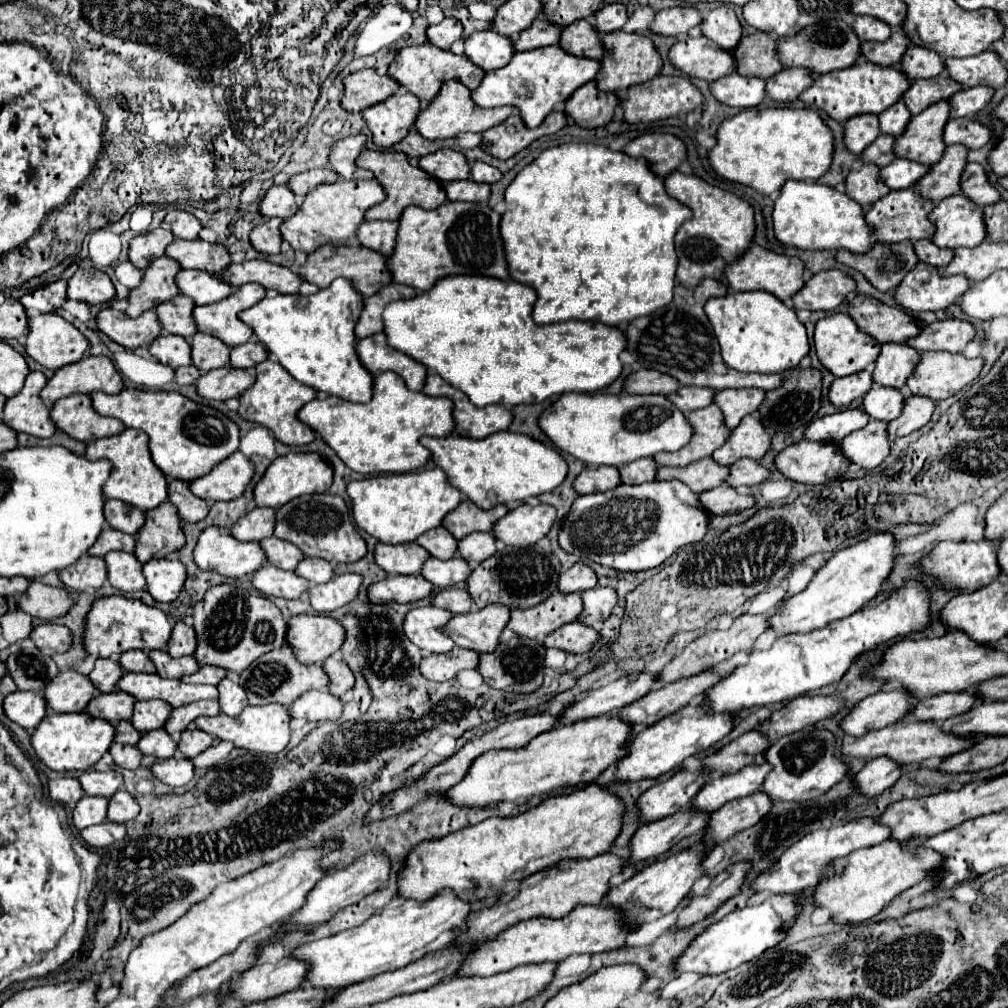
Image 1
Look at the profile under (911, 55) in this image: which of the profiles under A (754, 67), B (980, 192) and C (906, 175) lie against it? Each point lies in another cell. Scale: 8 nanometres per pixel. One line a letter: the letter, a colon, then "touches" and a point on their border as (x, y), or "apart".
A: apart
B: apart
C: apart

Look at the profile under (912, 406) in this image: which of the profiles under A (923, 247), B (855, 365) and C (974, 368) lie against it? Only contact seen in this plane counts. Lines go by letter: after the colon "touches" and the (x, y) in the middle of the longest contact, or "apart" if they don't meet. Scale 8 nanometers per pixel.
A: apart
B: apart
C: touches (923, 396)

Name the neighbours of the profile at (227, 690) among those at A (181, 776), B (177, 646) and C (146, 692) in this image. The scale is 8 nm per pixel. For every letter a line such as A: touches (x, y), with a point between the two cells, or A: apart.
A: apart
B: apart
C: touches (218, 692)

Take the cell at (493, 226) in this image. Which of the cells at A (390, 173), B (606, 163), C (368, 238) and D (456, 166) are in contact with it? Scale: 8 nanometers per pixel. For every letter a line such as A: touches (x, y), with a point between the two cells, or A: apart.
A: touches (421, 207)
B: touches (504, 248)
C: touches (395, 238)
D: apart

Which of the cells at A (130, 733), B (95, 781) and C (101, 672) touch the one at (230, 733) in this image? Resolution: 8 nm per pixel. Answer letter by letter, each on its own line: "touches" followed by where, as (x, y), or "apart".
A: apart
B: apart
C: apart

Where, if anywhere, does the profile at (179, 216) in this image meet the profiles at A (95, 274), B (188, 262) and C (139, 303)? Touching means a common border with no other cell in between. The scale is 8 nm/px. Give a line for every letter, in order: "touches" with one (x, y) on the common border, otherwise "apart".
A: apart
B: touches (187, 239)
C: apart

